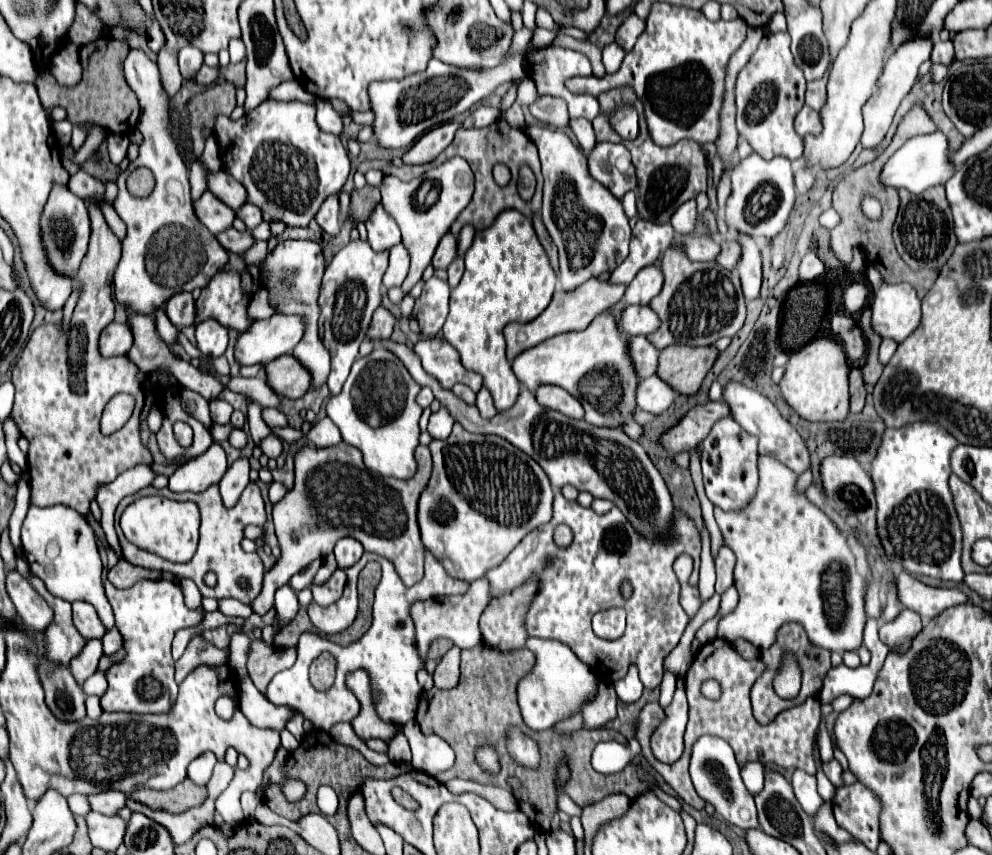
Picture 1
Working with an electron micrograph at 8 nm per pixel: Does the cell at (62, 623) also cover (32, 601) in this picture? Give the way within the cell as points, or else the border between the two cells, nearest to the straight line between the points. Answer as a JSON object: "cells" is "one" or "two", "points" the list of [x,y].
{"cells":"two","points":[[27,577],[32,588],[46,600],[48,606],[53,610],[52,621],[44,630],[44,633]]}

